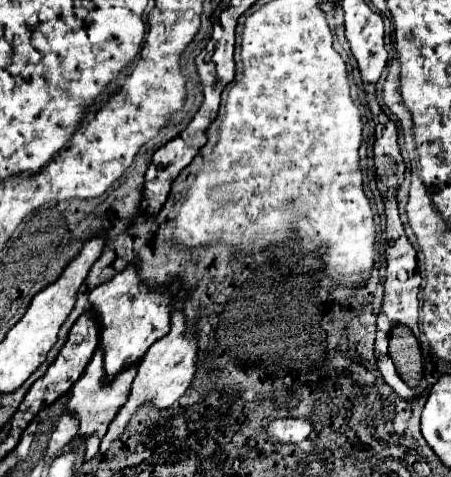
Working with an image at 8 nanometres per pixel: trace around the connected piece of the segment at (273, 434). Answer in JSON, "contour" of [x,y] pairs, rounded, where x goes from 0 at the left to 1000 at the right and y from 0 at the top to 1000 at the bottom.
{"contour":[[[608,878],[590,895],[590,912],[616,929],[670,929],[692,908],[683,878]]]}

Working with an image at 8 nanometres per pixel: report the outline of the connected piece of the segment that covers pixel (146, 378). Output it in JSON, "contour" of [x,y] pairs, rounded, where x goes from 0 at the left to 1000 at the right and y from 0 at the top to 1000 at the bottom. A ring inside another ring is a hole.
{"contour":[[[404,639],[386,644],[381,669],[377,669],[377,698],[359,711],[350,711],[350,719],[341,719],[324,744],[315,748],[315,757],[306,761],[306,782],[297,790],[284,841],[266,853],[266,862],[257,866],[257,874],[248,878],[239,908],[231,912],[226,929],[222,929],[222,950],[235,950],[239,937],[248,933],[248,925],[257,925],[284,895],[288,878],[302,870],[302,862],[319,849],[346,853],[346,857],[373,857],[381,853],[386,841],[395,841],[417,807],[421,795],[430,790],[430,744],[435,744],[435,719],[430,719],[430,694],[412,690],[408,681],[408,660],[404,660]]]}

